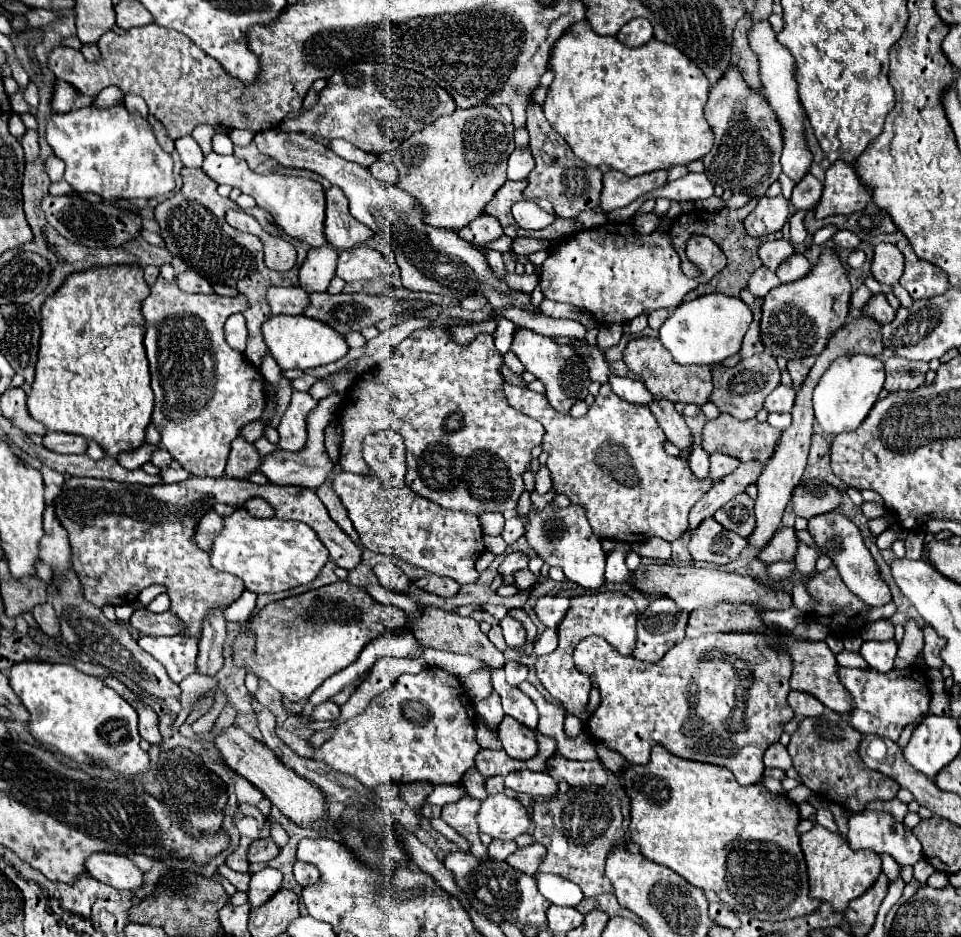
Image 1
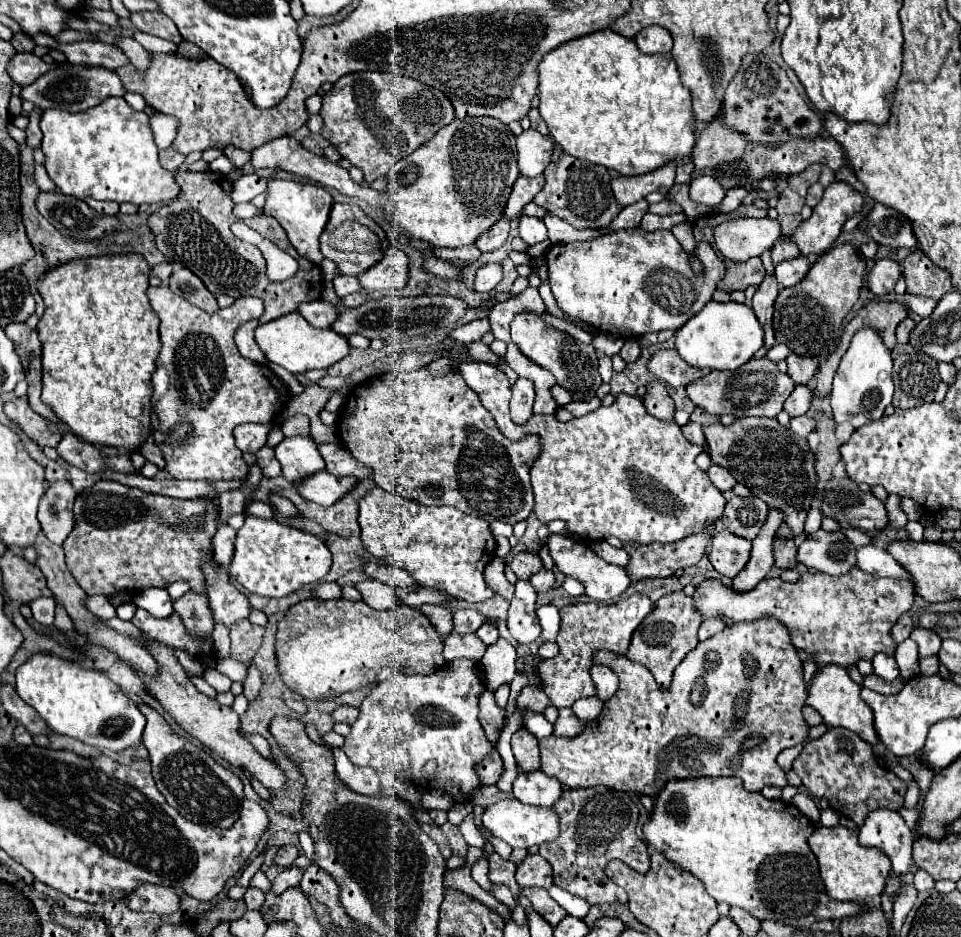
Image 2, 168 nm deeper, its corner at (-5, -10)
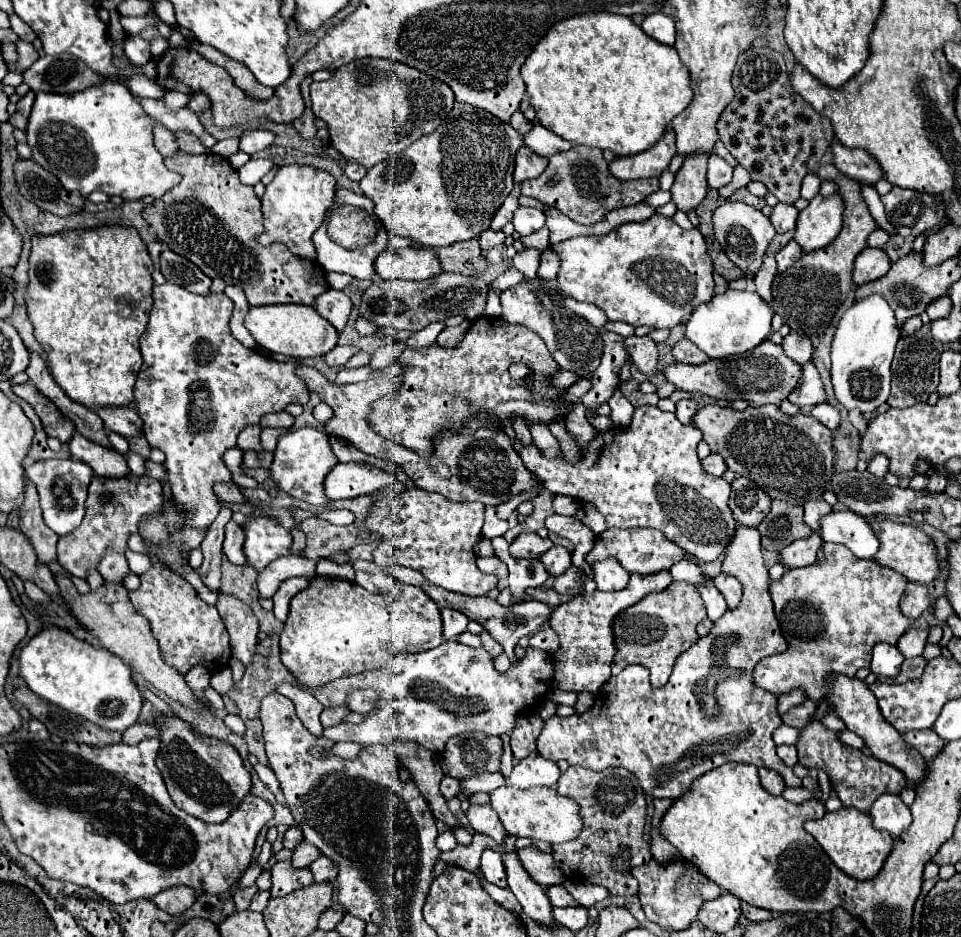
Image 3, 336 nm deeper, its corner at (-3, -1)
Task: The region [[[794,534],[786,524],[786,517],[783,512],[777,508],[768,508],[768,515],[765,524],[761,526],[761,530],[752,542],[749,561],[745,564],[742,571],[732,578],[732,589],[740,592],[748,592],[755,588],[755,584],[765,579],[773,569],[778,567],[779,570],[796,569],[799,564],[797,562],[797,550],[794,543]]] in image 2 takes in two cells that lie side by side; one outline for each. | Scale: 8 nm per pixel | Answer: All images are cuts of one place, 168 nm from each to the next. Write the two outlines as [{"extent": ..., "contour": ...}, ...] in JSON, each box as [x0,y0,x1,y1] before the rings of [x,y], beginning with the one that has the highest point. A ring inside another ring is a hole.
[{"extent":[732,508,786,592],"contour":[[[768,508],[765,524],[752,542],[749,561],[742,571],[732,578],[732,589],[748,592],[755,584],[765,579],[774,567],[774,549],[776,533],[780,524],[786,524],[786,517],[777,508]]]},{"extent":[773,524,799,570],"contour":[[[780,524],[780,527],[773,542],[774,549],[774,567],[779,570],[796,569],[799,564],[797,562],[797,550],[794,543],[794,534],[787,524]]]}]

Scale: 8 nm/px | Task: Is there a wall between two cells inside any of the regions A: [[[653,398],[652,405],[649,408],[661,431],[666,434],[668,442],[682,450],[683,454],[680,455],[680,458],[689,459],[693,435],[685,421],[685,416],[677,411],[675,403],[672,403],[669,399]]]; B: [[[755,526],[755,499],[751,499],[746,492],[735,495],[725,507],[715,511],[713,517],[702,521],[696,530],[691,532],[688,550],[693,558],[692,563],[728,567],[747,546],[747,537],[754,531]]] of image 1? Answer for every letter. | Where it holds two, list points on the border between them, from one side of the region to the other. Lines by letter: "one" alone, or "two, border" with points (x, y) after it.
A: one
B: two, border (712, 518), (728, 530), (732, 530), (746, 538)

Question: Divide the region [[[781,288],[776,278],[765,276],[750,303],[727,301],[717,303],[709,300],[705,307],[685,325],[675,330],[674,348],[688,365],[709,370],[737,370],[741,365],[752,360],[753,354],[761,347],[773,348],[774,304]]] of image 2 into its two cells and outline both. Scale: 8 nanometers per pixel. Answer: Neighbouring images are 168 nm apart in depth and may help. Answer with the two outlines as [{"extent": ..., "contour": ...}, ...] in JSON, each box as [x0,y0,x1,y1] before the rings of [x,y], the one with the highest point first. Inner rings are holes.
[{"extent":[749,276,780,348],"contour":[[[765,276],[765,280],[759,284],[755,295],[752,297],[753,299],[749,303],[764,331],[764,344],[762,347],[773,348],[776,344],[772,320],[775,300],[780,290],[776,278]]]},{"extent":[674,300,764,370],"contour":[[[709,300],[699,313],[674,332],[674,348],[683,361],[709,370],[737,370],[752,360],[764,344],[764,331],[749,303],[732,300],[726,303]]]}]

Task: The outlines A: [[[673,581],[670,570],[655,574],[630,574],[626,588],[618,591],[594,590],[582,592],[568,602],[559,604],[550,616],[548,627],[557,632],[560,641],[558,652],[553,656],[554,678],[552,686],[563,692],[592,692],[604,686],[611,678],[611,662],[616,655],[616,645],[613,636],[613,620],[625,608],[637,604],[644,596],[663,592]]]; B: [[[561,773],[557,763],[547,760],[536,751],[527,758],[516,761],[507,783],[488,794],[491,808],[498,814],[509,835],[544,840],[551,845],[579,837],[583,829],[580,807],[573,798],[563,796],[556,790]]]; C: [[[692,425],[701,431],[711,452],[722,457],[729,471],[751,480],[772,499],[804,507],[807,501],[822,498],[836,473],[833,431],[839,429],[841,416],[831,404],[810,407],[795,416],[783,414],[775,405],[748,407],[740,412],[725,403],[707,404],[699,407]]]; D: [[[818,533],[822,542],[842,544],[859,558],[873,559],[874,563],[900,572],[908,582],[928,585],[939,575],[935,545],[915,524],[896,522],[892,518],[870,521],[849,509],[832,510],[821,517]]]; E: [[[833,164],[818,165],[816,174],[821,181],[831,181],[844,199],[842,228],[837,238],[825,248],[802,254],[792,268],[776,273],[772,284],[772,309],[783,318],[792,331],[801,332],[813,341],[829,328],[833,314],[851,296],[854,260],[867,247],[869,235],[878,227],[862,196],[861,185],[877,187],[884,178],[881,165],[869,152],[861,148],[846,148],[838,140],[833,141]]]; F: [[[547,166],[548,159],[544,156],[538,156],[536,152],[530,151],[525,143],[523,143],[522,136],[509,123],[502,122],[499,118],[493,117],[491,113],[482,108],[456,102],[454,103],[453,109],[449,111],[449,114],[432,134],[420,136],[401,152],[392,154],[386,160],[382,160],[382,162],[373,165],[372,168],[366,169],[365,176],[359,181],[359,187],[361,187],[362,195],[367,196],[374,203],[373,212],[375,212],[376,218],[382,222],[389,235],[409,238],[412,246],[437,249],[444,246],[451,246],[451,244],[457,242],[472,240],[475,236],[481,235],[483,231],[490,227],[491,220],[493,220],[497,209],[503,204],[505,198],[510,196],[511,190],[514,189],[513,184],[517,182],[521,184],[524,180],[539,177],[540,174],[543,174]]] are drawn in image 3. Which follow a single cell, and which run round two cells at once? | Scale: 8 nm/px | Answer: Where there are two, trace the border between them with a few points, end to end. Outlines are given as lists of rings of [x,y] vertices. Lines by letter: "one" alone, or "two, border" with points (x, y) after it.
A: one
B: two, border (507, 783), (520, 788), (542, 785), (555, 787)
C: two, border (807, 411), (820, 421), (832, 431)
D: two, border (870, 521), (869, 526), (879, 541), (878, 549), (872, 558)
E: two, border (833, 162), (841, 172), (855, 179), (860, 185)
F: two, border (524, 143), (516, 150), (514, 155), (514, 182)

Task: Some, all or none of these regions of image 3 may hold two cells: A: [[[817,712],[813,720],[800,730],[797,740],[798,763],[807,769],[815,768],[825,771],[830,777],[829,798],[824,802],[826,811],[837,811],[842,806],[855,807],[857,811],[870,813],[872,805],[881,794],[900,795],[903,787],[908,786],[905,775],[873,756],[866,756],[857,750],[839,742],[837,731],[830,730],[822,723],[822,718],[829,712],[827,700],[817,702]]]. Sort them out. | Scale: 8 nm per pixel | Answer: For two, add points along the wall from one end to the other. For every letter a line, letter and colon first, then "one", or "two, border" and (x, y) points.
A: two, border (831, 780), (836, 796), (843, 805)

